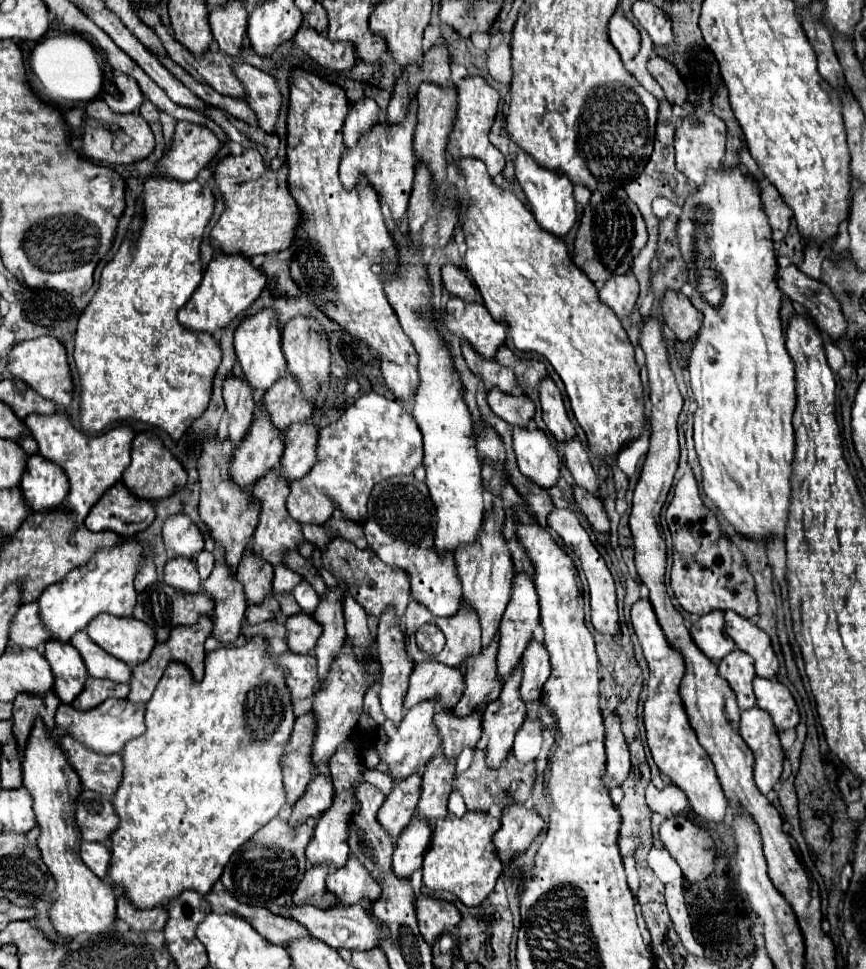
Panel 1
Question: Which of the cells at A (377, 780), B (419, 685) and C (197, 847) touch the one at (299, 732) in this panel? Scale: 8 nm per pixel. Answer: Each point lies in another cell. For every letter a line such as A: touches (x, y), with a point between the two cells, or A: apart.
A: apart
B: apart
C: touches (281, 759)

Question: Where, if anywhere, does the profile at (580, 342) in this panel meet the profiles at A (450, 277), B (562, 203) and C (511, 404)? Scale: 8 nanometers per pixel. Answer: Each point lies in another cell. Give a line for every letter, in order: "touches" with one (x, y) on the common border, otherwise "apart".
A: touches (471, 279)
B: touches (541, 226)
C: apart

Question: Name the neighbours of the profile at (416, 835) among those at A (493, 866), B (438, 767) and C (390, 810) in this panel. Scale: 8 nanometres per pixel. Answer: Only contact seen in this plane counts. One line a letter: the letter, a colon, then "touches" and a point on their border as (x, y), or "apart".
A: touches (429, 844)
B: touches (422, 818)
C: touches (405, 826)

